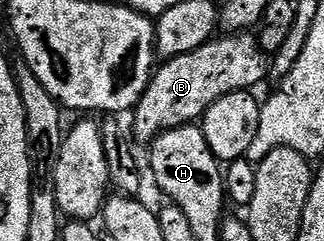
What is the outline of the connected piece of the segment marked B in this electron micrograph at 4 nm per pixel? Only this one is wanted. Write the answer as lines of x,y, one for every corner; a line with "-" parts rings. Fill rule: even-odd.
254,34
213,37
208,43
201,45
201,49
193,49
193,53
166,60
152,74
149,85
133,112
134,138
147,145
170,127
194,124
202,120
213,101
234,91
251,91
263,78
266,80
268,75
268,56
260,49
259,40

